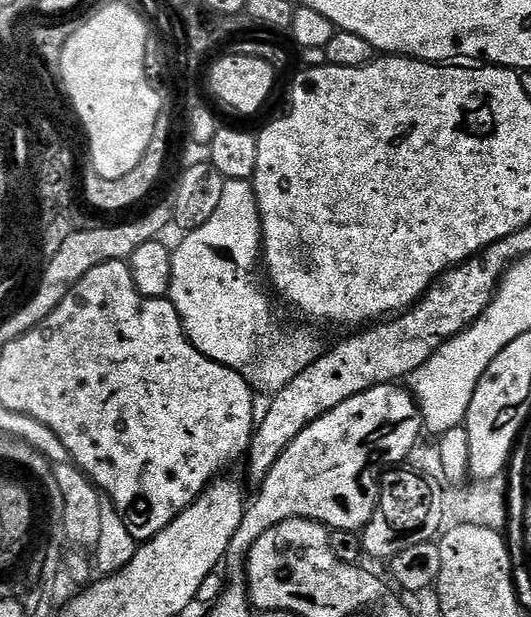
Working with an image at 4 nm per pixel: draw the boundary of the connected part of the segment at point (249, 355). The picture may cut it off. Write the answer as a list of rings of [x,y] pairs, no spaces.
[[[228,180],[221,194],[221,206],[217,206],[213,218],[209,218],[205,226],[186,233],[182,238],[184,240],[180,242],[179,249],[176,247],[173,252],[169,299],[179,311],[187,337],[198,352],[224,364],[226,368],[243,373],[252,389],[268,394],[280,392],[293,378],[297,378],[297,374],[319,359],[321,347],[309,333],[303,332],[292,340],[283,340],[275,325],[275,316],[271,313],[272,297],[267,297],[255,285],[255,263],[260,263],[263,247],[263,224],[259,220],[255,185],[251,180]]]

